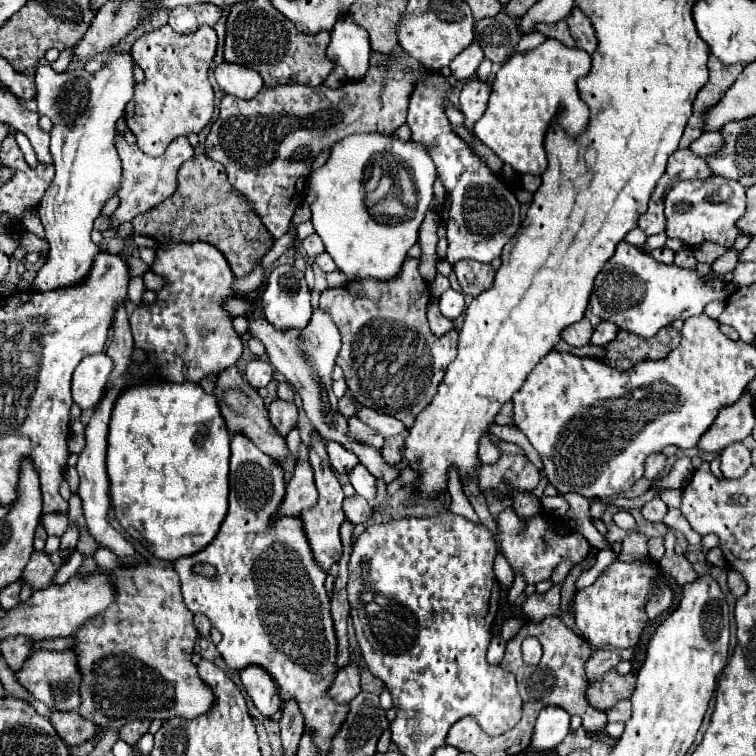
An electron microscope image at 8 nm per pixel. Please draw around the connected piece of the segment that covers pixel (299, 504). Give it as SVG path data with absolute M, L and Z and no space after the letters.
M299 461L295 467L295 473L293 473L293 479L287 483L285 497L283 497L279 509L275 511L275 515L271 517L271 521L275 523L283 515L299 517L303 509L309 509L315 503L317 503L317 487L313 481L313 469L309 463Z

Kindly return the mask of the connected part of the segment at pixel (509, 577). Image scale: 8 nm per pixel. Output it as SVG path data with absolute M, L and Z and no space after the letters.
M501 553L495 557L493 571L495 571L495 577L499 579L500 585L502 587L507 587L507 590L509 590L513 584L515 576L508 561L505 561L505 557L503 557Z

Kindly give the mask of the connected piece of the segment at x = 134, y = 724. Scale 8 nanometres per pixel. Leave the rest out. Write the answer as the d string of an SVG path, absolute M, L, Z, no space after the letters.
M135 719L135 721L129 721L129 723L125 723L125 725L121 727L119 737L121 737L125 743L135 745L135 743L147 733L149 725L151 725L149 719Z

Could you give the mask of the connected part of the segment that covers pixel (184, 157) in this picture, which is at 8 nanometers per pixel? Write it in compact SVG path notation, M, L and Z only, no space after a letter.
M117 135L117 153L123 161L123 183L119 195L119 207L111 215L111 231L117 231L121 223L131 221L135 215L145 213L153 209L157 203L165 201L175 191L175 179L179 167L193 157L193 147L187 141L187 137L177 137L171 141L167 151L161 157L147 157L143 151L139 151L137 145L127 145L121 135Z

